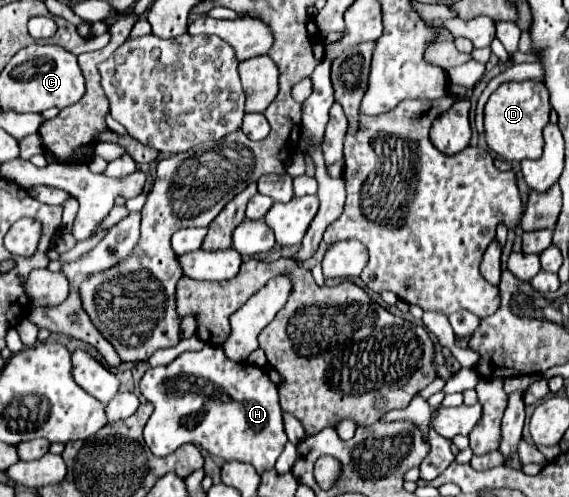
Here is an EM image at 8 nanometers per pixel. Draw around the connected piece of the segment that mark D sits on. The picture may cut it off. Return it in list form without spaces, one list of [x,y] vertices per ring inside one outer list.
[[[510,81],[502,83],[488,99],[484,109],[484,135],[488,147],[506,161],[538,159],[542,155],[542,129],[548,123],[550,97],[540,81]]]

